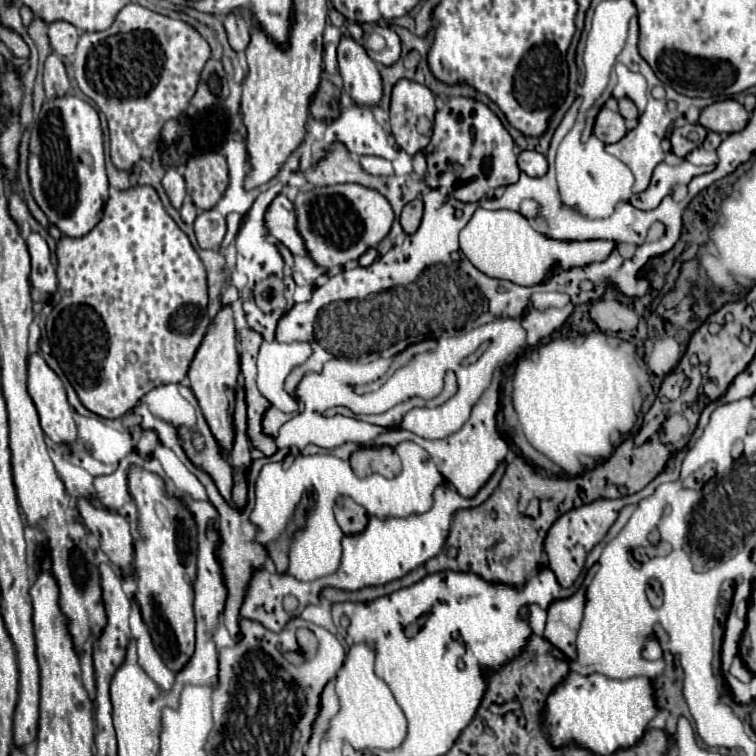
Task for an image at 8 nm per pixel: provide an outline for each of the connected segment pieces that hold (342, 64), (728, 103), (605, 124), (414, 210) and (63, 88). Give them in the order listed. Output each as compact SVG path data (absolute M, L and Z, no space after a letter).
M342 35L336 53L346 93L360 105L376 107L382 97L382 79L376 63L366 55L366 49L350 35Z
M734 99L716 101L702 109L698 123L704 129L716 131L720 135L730 135L746 127L748 123L748 111Z
M606 107L600 109L600 113L596 115L594 121L594 135L598 135L598 139L602 139L604 143L616 143L626 135L626 125L620 113L610 111Z
M414 199L414 201L410 201L410 203L404 207L404 211L402 211L402 215L400 215L402 229L404 229L408 235L414 233L414 231L418 229L418 225L420 225L420 219L422 219L422 199Z
M50 53L46 63L44 63L44 89L46 89L46 97L54 99L54 97L62 97L68 93L68 75L66 75L66 67L62 63L62 59L56 53Z

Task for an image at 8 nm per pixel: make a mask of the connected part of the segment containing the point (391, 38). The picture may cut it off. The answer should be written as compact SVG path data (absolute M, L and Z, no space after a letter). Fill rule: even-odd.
M374 27L372 31L380 33L386 39L386 47L384 47L384 51L378 51L378 53L368 49L368 55L380 65L394 65L400 59L400 39L398 39L398 35L390 27Z

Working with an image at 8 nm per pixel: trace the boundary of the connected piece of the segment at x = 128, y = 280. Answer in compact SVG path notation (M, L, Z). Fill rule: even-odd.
M138 185L138 187L130 187L130 189L124 189L124 191L116 191L112 189L110 191L110 197L108 201L104 203L104 215L100 219L100 223L94 227L94 231L86 233L84 237L78 237L78 239L70 239L66 235L62 235L58 239L58 247L56 247L56 259L58 259L58 295L60 295L60 301L54 305L52 313L48 315L46 319L46 331L48 331L48 339L50 339L50 345L52 345L52 353L54 357L58 359L60 367L64 369L66 377L70 379L72 387L76 389L82 405L100 415L100 417L106 417L106 419L116 419L116 417L122 417L126 411L130 411L132 407L136 407L136 403L142 399L142 395L146 395L150 389L162 385L162 383L180 383L186 373L188 373L188 367L194 359L194 353L198 349L198 345L202 343L204 339L204 333L210 325L210 317L208 317L208 289L206 289L206 269L204 269L204 263L200 261L198 253L194 251L190 239L186 237L186 233L174 223L174 219L164 211L164 205L156 193L154 187L150 185ZM134 351L140 359L140 363L136 367L132 367L128 361L126 361L126 355Z

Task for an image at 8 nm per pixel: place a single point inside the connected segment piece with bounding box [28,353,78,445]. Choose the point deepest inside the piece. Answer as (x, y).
(45, 388)

